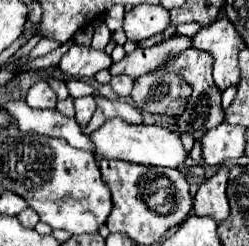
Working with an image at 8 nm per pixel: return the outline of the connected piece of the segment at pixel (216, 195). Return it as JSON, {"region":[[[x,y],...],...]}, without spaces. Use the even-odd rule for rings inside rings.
{"region":[[[219,168],[215,176],[205,180],[197,190],[195,206],[193,206],[193,212],[197,216],[211,216],[217,222],[217,226],[229,216],[229,200],[225,194],[227,176],[229,176],[229,170]]]}

